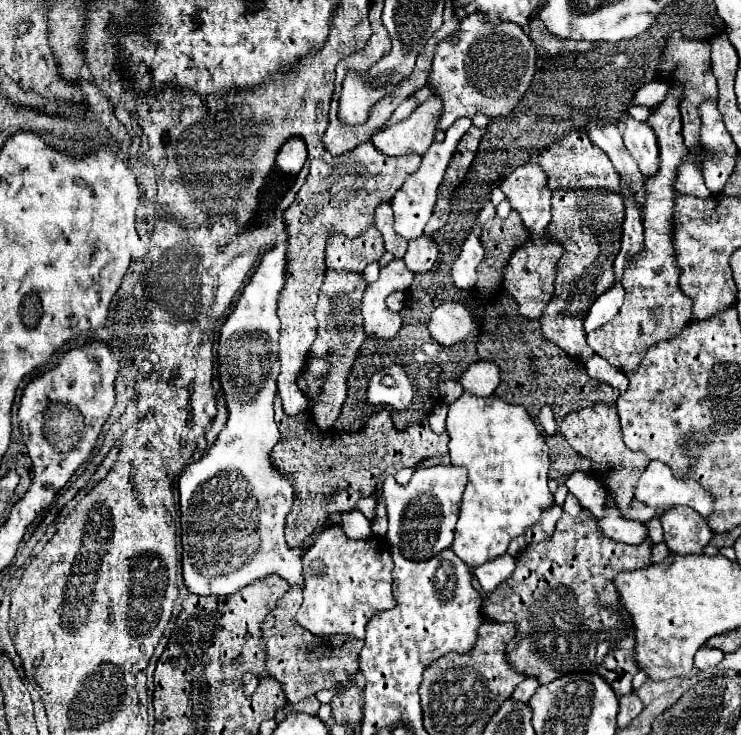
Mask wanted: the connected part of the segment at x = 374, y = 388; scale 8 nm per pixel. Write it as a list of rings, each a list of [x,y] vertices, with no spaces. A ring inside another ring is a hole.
[[[392,365],[376,372],[371,378],[366,401],[374,406],[390,405],[392,409],[402,409],[402,401],[412,401],[412,383],[404,369]],[[385,376],[392,379],[383,379]]]

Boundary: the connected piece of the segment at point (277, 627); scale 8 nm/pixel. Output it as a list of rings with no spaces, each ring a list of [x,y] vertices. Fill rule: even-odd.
[[[290,587],[288,593],[284,593],[276,607],[266,615],[266,621],[262,625],[262,637],[266,641],[266,663],[264,669],[270,677],[274,677],[290,703],[296,703],[308,695],[314,695],[316,691],[328,687],[336,689],[338,685],[350,685],[352,673],[358,671],[358,657],[362,649],[362,641],[352,637],[318,637],[312,635],[306,629],[300,629],[292,617],[296,615],[296,609],[304,601],[304,590],[298,587]]]

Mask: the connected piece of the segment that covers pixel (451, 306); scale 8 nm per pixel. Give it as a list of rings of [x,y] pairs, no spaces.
[[[446,301],[434,309],[428,321],[428,329],[440,345],[454,345],[470,335],[472,315],[468,313],[466,305]]]

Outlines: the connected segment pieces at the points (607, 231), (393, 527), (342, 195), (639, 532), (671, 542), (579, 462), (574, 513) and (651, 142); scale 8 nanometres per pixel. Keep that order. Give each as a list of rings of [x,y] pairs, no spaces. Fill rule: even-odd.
[[[554,191],[552,195],[552,221],[548,225],[548,237],[564,247],[562,257],[556,265],[554,297],[546,305],[540,325],[542,335],[562,347],[576,359],[590,359],[594,351],[586,343],[586,331],[582,323],[586,311],[592,307],[596,297],[614,283],[612,261],[616,249],[620,249],[620,217],[624,217],[624,203],[616,193],[604,191]]]
[[[454,465],[418,469],[412,475],[410,483],[406,485],[400,485],[392,475],[388,475],[380,497],[380,501],[386,503],[386,511],[388,511],[386,539],[392,545],[396,545],[406,559],[412,561],[434,557],[442,549],[450,547],[454,541],[456,517],[460,511],[466,483],[468,483],[466,469]]]
[[[372,141],[360,143],[356,149],[332,157],[312,159],[306,183],[298,191],[294,203],[284,211],[288,231],[288,285],[280,295],[280,375],[278,389],[282,395],[282,407],[288,415],[308,411],[308,399],[298,387],[298,375],[306,363],[306,353],[316,337],[314,307],[318,291],[324,281],[324,247],[330,235],[344,233],[358,237],[374,217],[374,209],[380,203],[390,203],[396,189],[404,183],[404,177],[414,173],[420,165],[420,155],[406,153],[402,157],[388,157],[380,153]]]
[[[606,493],[604,515],[600,519],[596,519],[596,523],[598,523],[598,529],[608,539],[622,541],[622,543],[628,543],[628,545],[638,545],[648,535],[648,529],[646,529],[644,523],[630,521],[630,519],[620,515],[620,509],[614,503],[614,495],[612,493]]]
[[[674,507],[662,515],[662,529],[664,529],[664,543],[670,551],[678,555],[702,553],[702,549],[714,537],[712,529],[706,525],[704,517],[688,511],[682,513],[680,507]]]
[[[560,431],[554,437],[546,437],[546,443],[548,443],[548,451],[550,451],[548,477],[554,479],[558,485],[564,483],[568,479],[568,475],[574,471],[584,471],[584,473],[590,471],[590,461],[586,457],[582,457],[580,453],[576,453]]]
[[[568,493],[568,497],[566,497],[566,501],[564,501],[562,509],[564,509],[564,513],[566,513],[566,515],[570,515],[570,517],[578,517],[578,515],[582,513],[582,507],[580,507],[578,499],[576,499],[572,493]]]
[[[626,115],[624,119],[626,119],[624,145],[638,163],[640,173],[644,177],[650,177],[652,173],[656,173],[656,165],[658,165],[656,135],[648,123],[638,123],[630,115]]]

